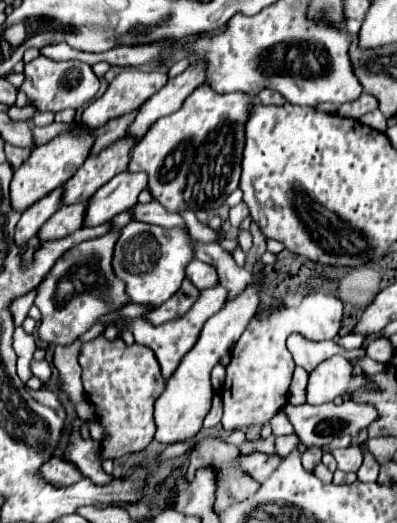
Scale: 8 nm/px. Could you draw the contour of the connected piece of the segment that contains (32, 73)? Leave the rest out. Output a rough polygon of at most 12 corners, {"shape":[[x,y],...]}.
{"shape":[[38,56],[20,86],[40,112],[82,108],[98,94],[92,66]]}

